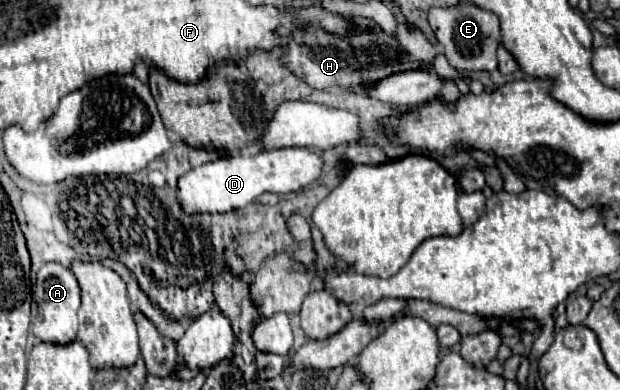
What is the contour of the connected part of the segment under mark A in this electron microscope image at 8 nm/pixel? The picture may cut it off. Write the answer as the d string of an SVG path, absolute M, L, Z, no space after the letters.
M46 263L36 275L36 305L38 305L38 315L32 325L34 335L40 341L46 343L70 343L76 339L78 331L78 307L80 307L80 287L70 271L70 267L64 267L60 263Z

